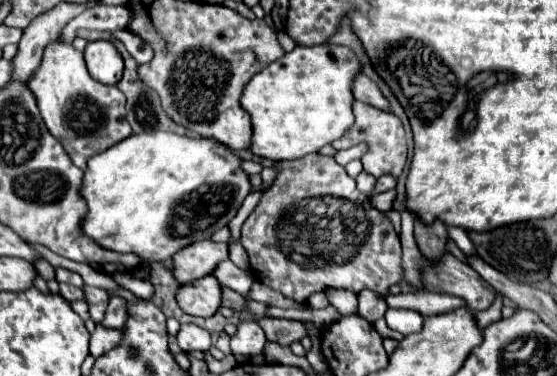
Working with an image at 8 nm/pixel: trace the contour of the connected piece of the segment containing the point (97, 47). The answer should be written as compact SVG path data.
M108 41L88 43L84 59L92 79L100 81L102 85L116 85L120 81L124 71L124 61L112 43Z

